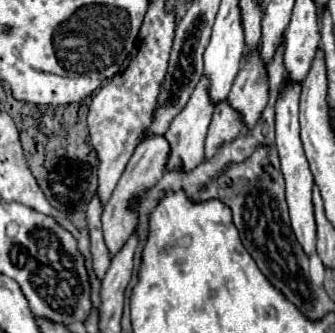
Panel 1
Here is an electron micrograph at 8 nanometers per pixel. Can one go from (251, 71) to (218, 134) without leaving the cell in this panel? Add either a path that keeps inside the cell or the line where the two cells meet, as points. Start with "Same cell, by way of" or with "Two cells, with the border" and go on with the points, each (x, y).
Two cells, with the border (227, 100), (229, 102), (229, 105), (232, 107), (232, 110), (235, 110), (236, 114), (239, 115), (240, 122), (241, 125), (243, 125), (244, 131)

